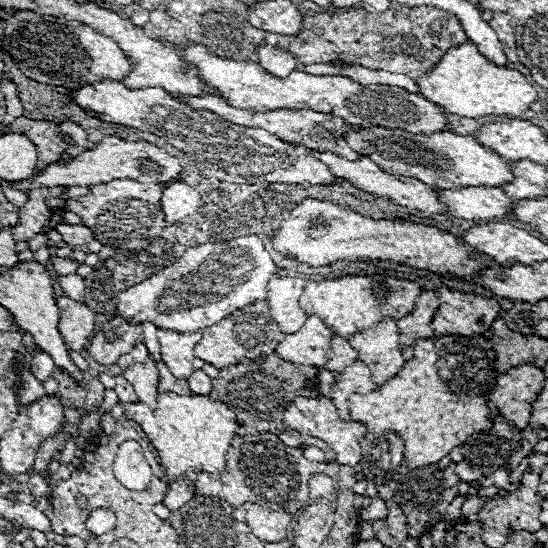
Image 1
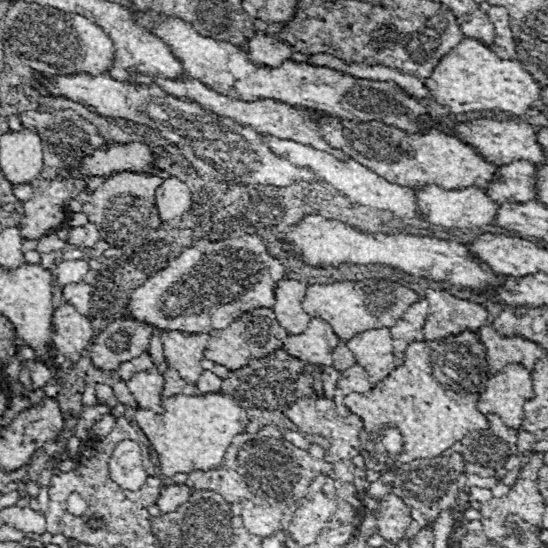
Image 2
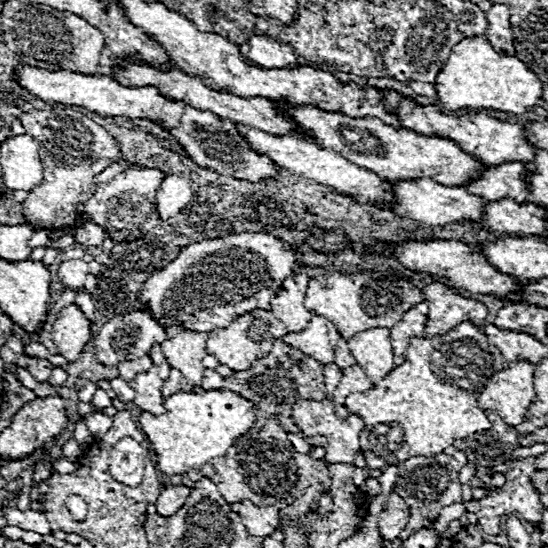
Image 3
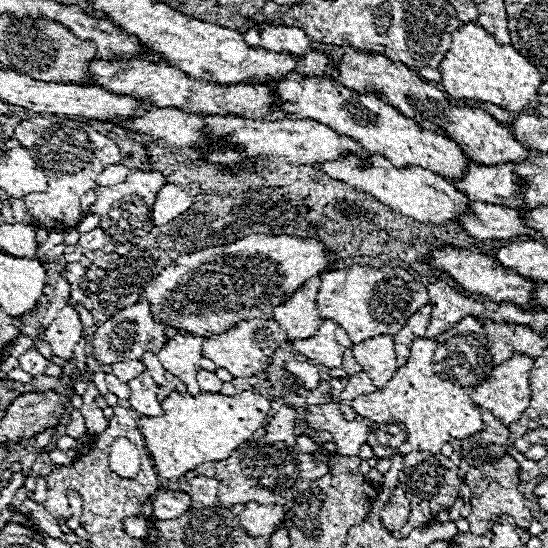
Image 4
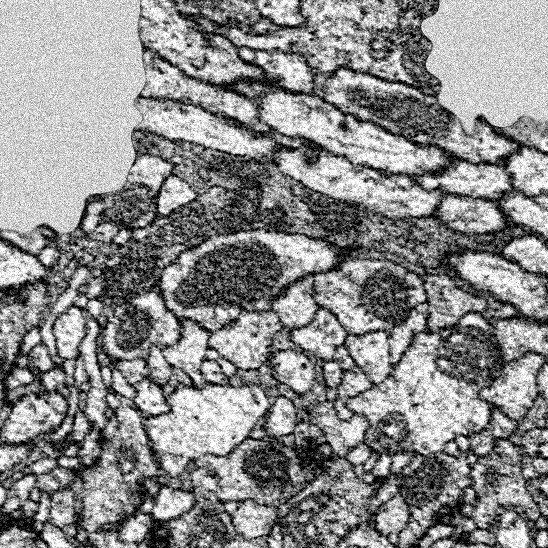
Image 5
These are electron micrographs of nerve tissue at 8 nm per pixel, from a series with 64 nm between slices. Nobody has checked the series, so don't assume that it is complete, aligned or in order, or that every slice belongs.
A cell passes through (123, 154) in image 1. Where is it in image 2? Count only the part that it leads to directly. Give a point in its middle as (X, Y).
(121, 158)

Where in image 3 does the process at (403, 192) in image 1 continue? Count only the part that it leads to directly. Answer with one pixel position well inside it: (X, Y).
(299, 157)

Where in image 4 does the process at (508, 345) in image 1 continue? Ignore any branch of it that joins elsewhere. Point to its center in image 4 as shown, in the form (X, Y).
(506, 339)

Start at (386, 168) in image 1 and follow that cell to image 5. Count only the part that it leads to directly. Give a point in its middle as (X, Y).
(301, 116)

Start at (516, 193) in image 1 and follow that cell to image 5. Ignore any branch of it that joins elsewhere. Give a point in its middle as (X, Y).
(482, 181)

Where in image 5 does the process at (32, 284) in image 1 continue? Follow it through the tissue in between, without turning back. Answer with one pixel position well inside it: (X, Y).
(3, 267)

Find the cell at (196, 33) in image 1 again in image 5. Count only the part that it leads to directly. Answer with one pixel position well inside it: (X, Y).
(210, 5)

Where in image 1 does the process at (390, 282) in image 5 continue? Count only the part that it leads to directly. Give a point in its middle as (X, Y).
(349, 303)

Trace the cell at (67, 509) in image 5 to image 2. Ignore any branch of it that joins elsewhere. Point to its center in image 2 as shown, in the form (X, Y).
(126, 516)

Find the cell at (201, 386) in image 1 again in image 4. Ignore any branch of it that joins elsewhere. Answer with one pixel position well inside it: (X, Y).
(209, 383)

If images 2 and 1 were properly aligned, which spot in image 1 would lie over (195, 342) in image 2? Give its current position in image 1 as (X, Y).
(188, 339)

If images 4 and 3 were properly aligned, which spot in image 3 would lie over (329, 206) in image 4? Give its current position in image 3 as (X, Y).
(313, 213)

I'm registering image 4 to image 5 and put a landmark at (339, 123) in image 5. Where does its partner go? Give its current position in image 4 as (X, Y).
(347, 101)

